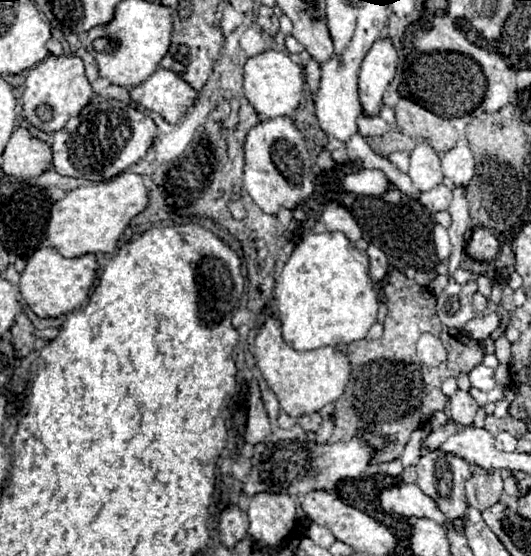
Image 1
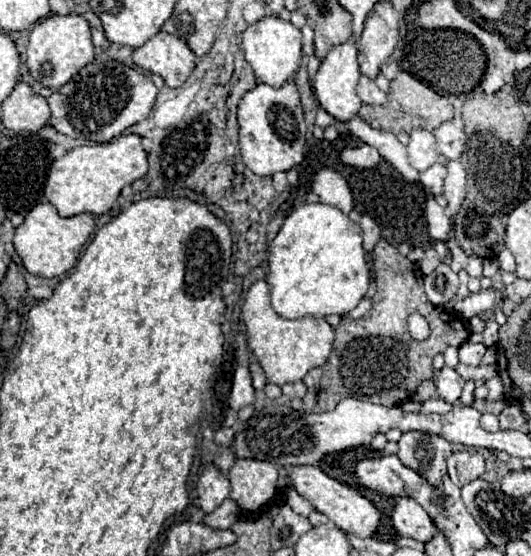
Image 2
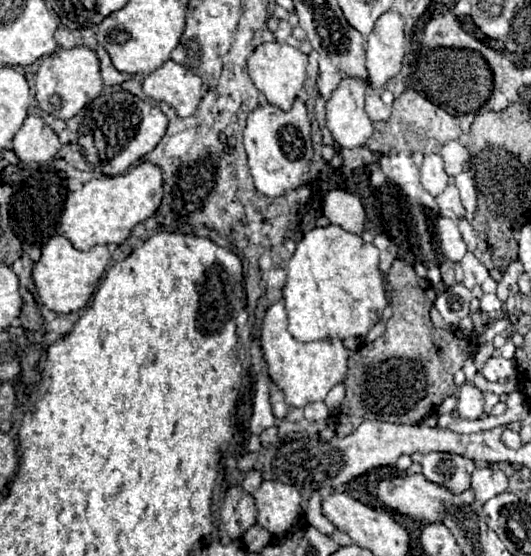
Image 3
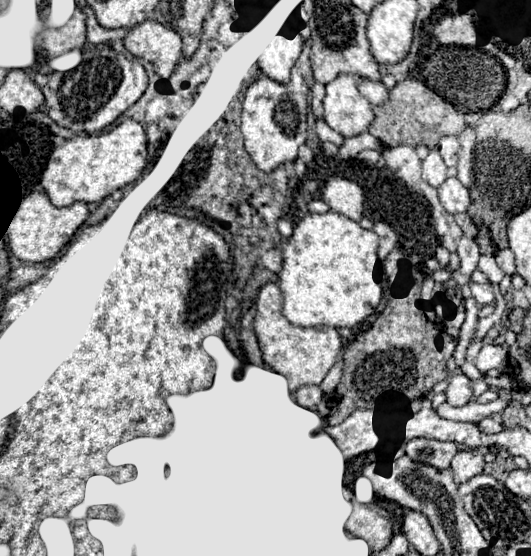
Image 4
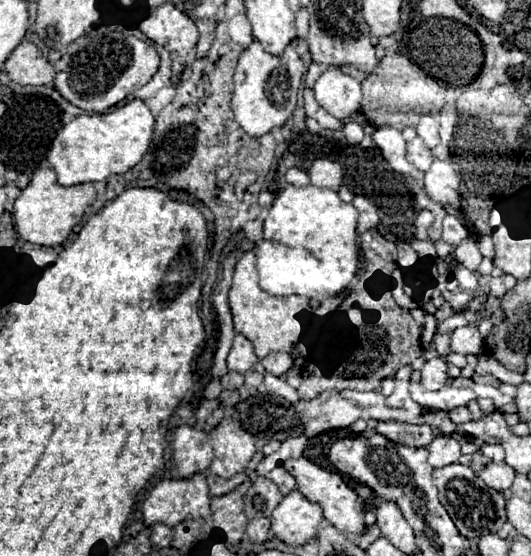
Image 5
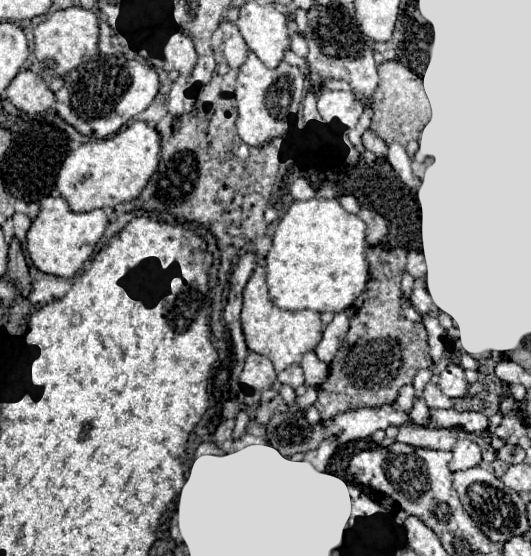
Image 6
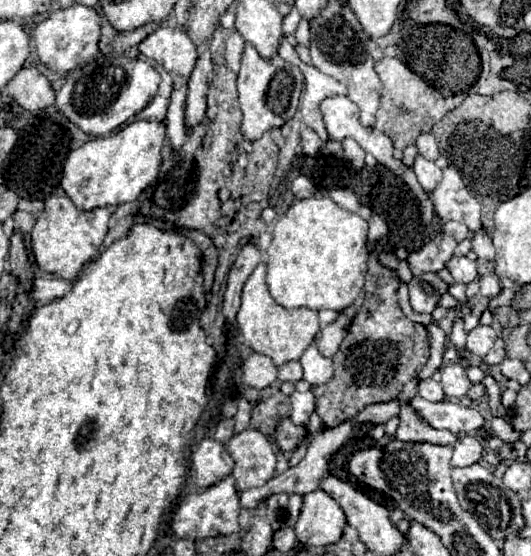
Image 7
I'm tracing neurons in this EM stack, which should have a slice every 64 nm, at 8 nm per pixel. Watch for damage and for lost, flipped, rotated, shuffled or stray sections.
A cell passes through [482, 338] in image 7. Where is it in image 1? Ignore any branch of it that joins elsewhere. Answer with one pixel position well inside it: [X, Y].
[482, 378]

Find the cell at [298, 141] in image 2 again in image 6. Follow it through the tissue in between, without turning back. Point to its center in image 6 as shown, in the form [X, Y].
[268, 99]

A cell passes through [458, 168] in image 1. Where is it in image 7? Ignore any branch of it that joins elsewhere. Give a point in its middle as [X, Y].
[428, 145]

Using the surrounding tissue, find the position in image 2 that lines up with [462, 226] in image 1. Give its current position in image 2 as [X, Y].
[456, 205]

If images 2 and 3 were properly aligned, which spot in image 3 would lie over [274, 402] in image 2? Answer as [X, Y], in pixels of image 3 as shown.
[296, 428]

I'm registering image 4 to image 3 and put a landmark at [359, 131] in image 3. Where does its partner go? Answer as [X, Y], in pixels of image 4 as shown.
[358, 116]

